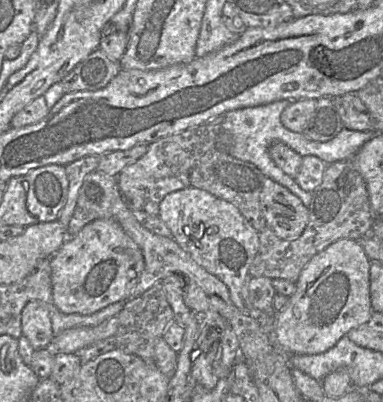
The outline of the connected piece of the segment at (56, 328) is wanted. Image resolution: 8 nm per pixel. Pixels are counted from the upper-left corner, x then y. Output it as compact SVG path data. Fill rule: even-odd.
M129 295L127 298L110 304L90 315L82 315L77 313L65 314L59 311L54 305L49 305L53 335L59 335L64 330L74 327L98 326L105 320L113 316L117 316L123 309L125 303L133 298L136 297Z

